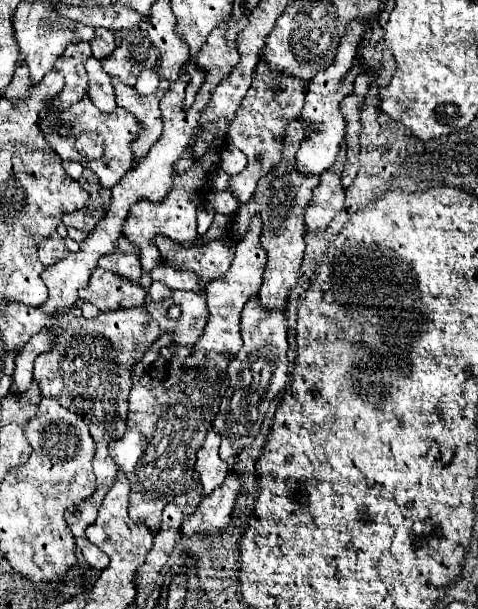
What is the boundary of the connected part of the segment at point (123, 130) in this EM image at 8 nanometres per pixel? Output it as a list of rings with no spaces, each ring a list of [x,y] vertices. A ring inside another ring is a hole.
[[[83,97],[79,103],[71,105],[69,109],[61,111],[59,115],[55,115],[53,111],[47,113],[47,117],[41,121],[41,131],[47,139],[47,143],[51,145],[51,149],[61,157],[61,159],[69,159],[69,161],[79,161],[83,167],[91,169],[99,181],[101,181],[101,187],[105,189],[111,189],[113,185],[119,183],[119,179],[131,171],[135,167],[135,155],[131,153],[131,143],[139,137],[141,133],[141,125],[139,125],[139,119],[135,115],[131,115],[129,111],[117,107],[113,113],[103,113],[99,111],[87,97]],[[83,131],[97,131],[103,141],[105,141],[105,153],[103,157],[95,159],[95,161],[87,161],[83,159],[77,149],[75,149],[75,141],[77,137],[83,133]]]

